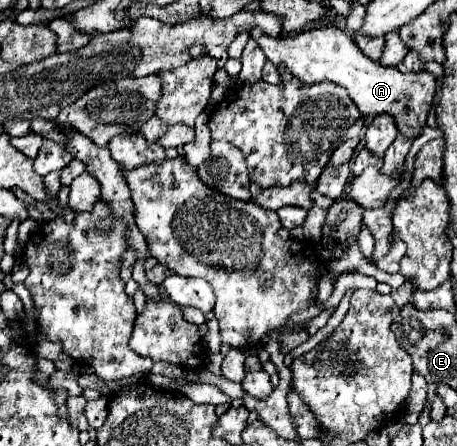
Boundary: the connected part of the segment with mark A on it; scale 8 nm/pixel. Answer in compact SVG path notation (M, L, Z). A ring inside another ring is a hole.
M254 27L250 31L250 37L262 47L262 51L266 53L266 57L274 63L274 65L286 65L288 71L292 71L292 75L296 75L298 79L306 81L306 83L316 83L316 81L334 81L336 85L342 85L348 89L348 95L352 97L352 101L358 105L362 115L380 115L380 113L388 113L396 119L396 127L402 135L406 135L408 139L414 139L416 135L420 135L423 127L427 126L427 117L431 110L431 104L435 95L436 77L428 73L428 71L418 71L418 73L400 73L396 67L382 67L380 63L372 61L370 57L362 55L362 51L358 49L358 45L350 39L348 33L336 29L336 27L318 27L318 29L310 29L310 31L302 31L294 37L268 37L264 31L260 31L258 27Z

